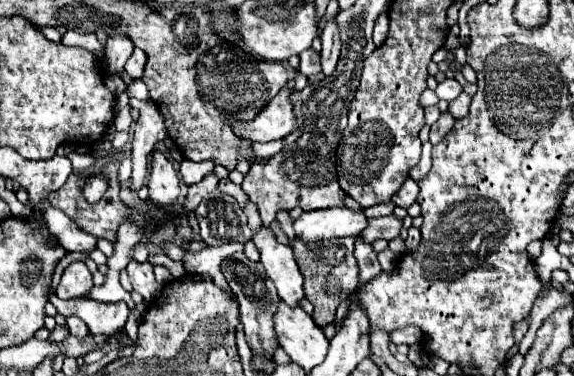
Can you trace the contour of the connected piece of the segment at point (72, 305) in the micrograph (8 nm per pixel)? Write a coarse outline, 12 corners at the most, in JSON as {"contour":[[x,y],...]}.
{"contour":[[50,288],[49,301],[62,316],[82,318],[90,332],[124,328],[126,302],[102,304],[86,298],[60,300]]}

